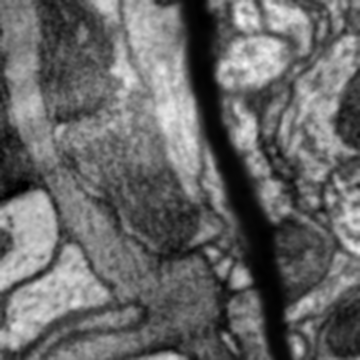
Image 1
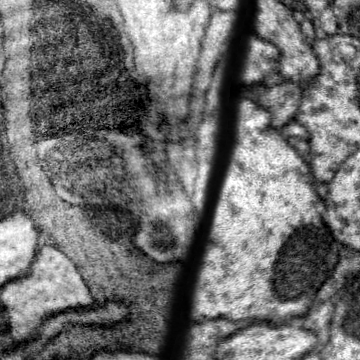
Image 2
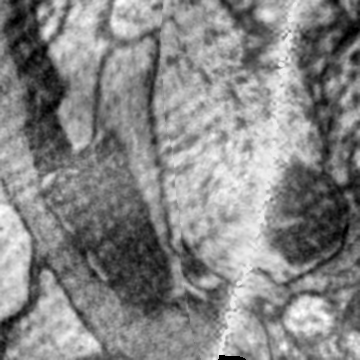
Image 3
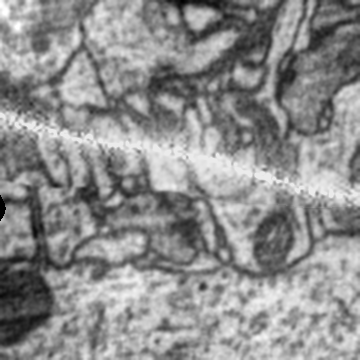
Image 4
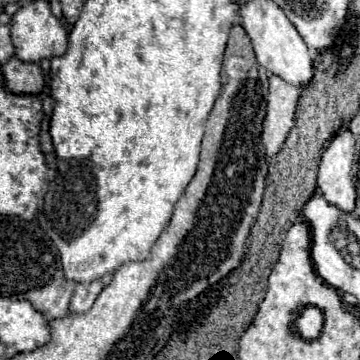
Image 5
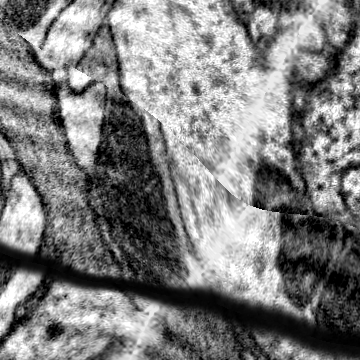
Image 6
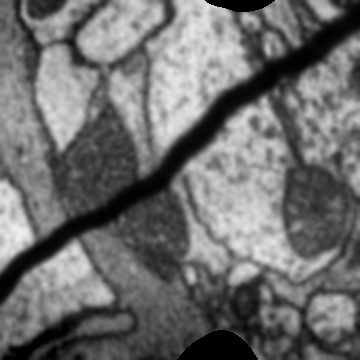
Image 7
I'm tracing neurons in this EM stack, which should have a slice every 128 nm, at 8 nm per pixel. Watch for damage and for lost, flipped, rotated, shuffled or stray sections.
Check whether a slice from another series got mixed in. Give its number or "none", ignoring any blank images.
4

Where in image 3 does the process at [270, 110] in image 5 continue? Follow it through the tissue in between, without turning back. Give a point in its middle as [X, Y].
[77, 54]

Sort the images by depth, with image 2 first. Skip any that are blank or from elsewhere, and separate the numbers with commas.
2, 1, 3, 7, 6, 5

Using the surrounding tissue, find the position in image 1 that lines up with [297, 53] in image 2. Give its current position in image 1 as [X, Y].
[301, 56]

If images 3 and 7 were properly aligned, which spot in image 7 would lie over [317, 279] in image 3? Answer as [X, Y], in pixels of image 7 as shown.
[331, 284]

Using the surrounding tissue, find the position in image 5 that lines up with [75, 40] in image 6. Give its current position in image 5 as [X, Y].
[260, 34]

